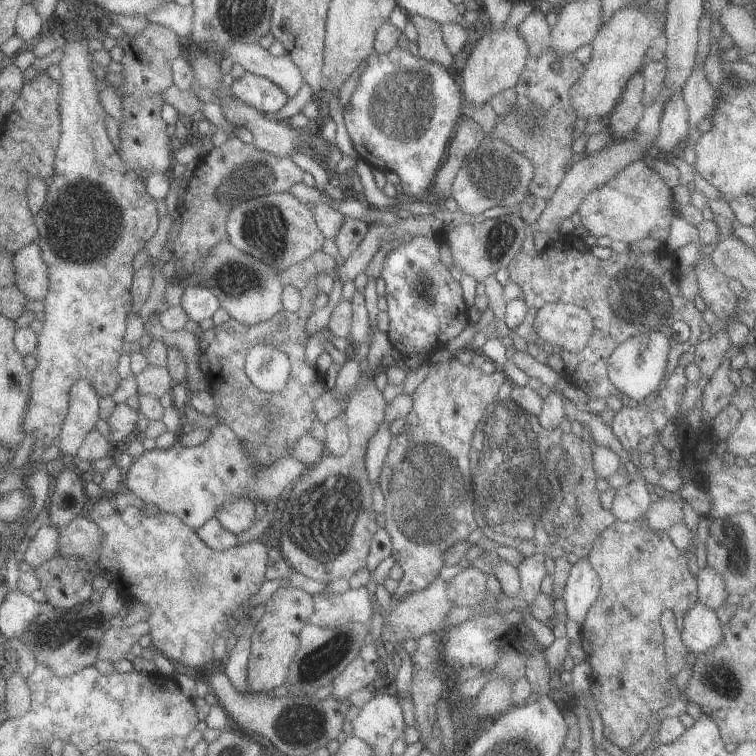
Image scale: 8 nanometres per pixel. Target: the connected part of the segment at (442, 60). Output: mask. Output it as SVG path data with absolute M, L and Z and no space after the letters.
M410 15L407 20L416 28L416 55L449 70L453 66L453 56L442 39L440 23L419 15Z

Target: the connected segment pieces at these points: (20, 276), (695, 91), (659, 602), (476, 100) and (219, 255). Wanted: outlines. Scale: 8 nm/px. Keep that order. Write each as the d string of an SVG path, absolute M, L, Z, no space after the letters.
M33 241L22 246L12 255L14 286L26 300L43 300L48 289L48 276L45 263L40 255L38 244Z
M694 64L680 88L680 95L688 114L688 133L684 142L693 146L701 134L696 128L697 123L712 114L717 99L717 92L709 84L702 65Z
M642 516L633 522L613 521L596 536L585 558L600 580L597 598L580 624L579 638L586 654L584 660L592 670L588 690L601 718L603 738L625 751L648 730L653 715L661 713L667 704L681 696L677 686L669 682L665 670L659 616L663 610L671 610L676 627L681 629L685 611L696 603L696 577L686 567L686 552L677 550L665 531L650 529Z
M501 28L495 32L490 30L489 33L482 34L473 44L461 76L457 78L464 104L478 107L498 92L513 87L525 68L527 53L525 41L514 28Z
M227 240L218 242L210 252L207 251L205 258L197 264L197 270L187 274L184 272L184 268L177 269L171 279L166 280L163 298L166 307L179 304L185 288L198 284L213 292L219 306L231 319L247 326L268 321L283 308L279 299L283 285L277 278L277 272L267 264L261 264L261 260L238 251Z

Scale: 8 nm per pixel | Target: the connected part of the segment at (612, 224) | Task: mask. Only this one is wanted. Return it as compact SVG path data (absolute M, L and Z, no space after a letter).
M637 159L626 164L617 174L606 180L601 186L593 187L581 199L577 205L577 214L583 228L595 237L607 236L612 241L621 241L623 244L630 245L635 240L645 237L657 239L660 243L666 242L668 228L674 214L669 206L672 204L672 189L667 187L659 174L647 167L642 159Z

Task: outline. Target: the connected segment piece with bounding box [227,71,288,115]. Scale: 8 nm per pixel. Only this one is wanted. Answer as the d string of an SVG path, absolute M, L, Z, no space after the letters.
M247 71L231 83L227 92L266 115L286 106L288 102L288 96L278 86L265 77Z

